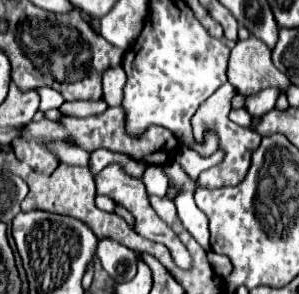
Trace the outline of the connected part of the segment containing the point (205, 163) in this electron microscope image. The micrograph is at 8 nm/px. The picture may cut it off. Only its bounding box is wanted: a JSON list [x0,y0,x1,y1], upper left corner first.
[174,146,225,181]

